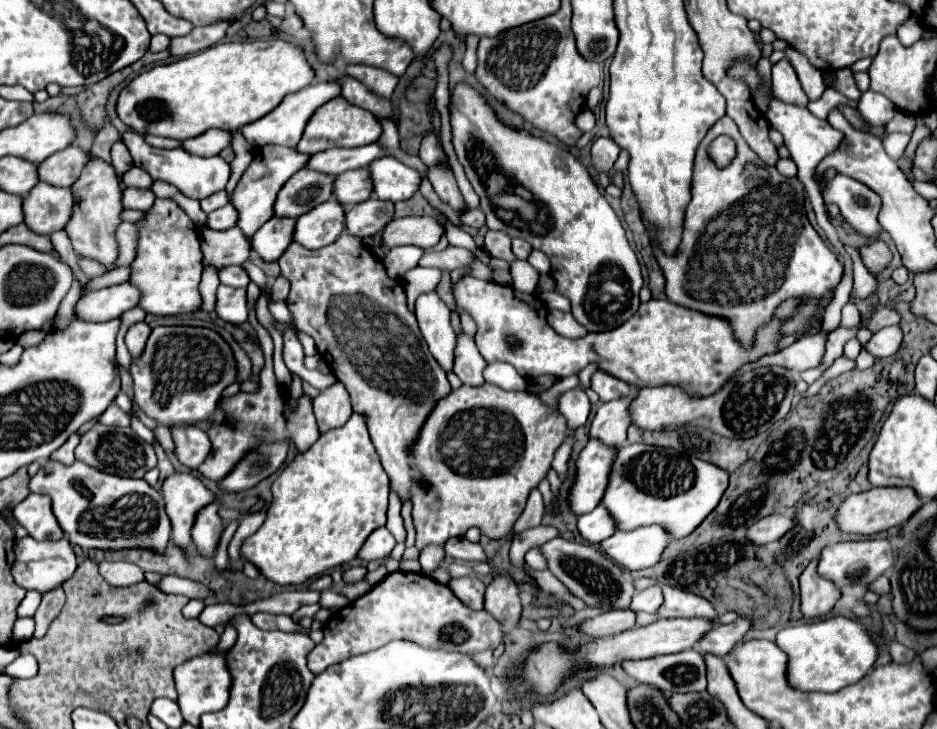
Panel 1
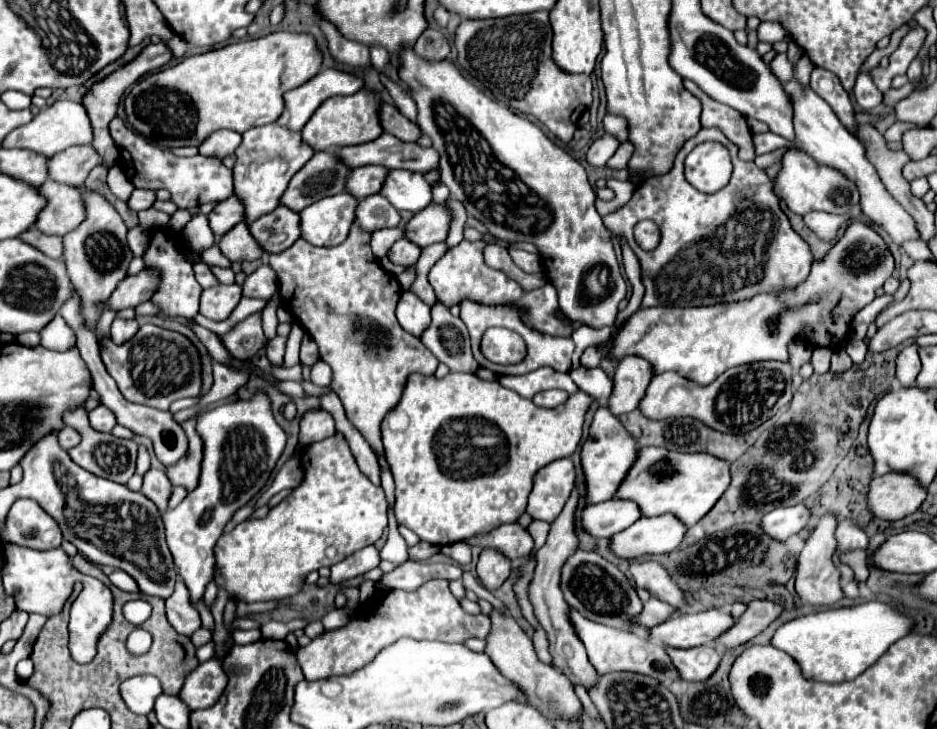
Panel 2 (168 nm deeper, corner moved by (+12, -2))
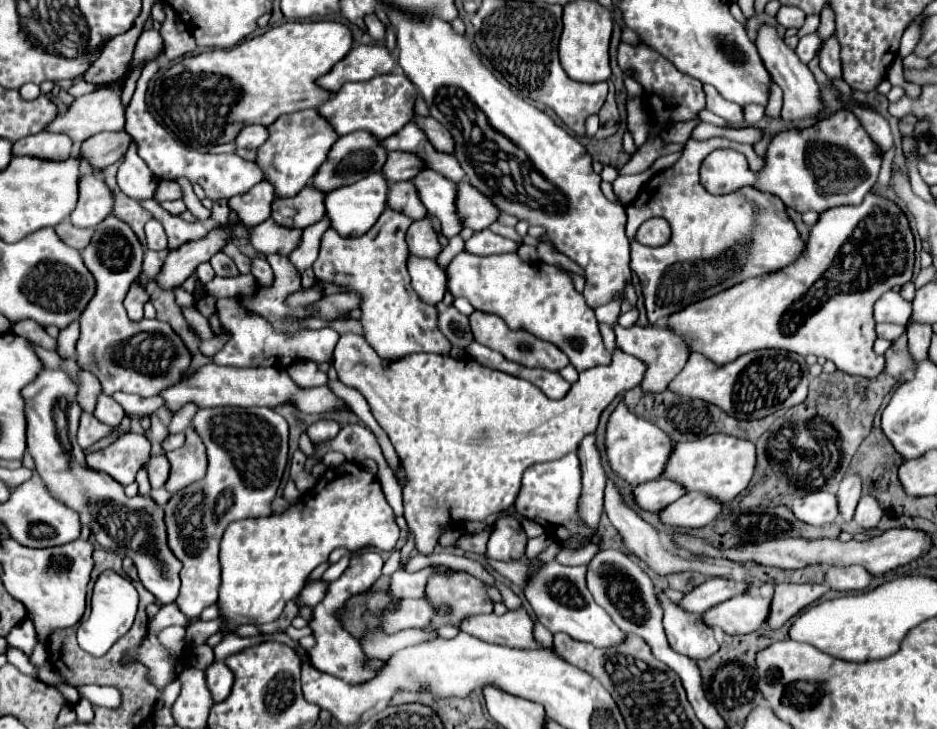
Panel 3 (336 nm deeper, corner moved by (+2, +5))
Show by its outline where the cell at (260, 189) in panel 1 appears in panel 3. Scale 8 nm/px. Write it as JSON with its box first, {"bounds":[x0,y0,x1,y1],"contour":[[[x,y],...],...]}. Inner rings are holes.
{"bounds":[255,109,339,199],"contour":[[[317,109],[283,115],[281,119],[277,119],[277,123],[271,123],[267,131],[269,139],[261,145],[261,149],[257,149],[255,163],[261,167],[265,181],[273,183],[279,199],[297,195],[315,175],[319,165],[327,159],[331,145],[339,139],[329,123],[317,113]]]}

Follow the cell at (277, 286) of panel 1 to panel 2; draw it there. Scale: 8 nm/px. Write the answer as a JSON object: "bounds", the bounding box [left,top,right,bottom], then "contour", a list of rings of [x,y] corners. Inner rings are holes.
{"bounds":[221,314,267,360],"contour":[[[251,314],[243,322],[235,324],[227,334],[221,336],[221,342],[235,358],[251,360],[267,344],[261,328],[261,314]]]}

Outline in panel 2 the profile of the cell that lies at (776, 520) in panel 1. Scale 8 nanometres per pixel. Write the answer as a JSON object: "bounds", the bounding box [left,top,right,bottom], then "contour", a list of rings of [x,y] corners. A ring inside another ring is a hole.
{"bounds":[763,504,811,540],"contour":[[[797,504],[791,508],[777,508],[763,518],[763,530],[777,540],[787,540],[789,536],[799,534],[803,528],[807,528],[809,518],[811,510],[805,504]]]}

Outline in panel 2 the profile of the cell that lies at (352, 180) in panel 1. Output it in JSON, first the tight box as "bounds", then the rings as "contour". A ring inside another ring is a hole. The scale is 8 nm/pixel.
{"bounds":[347,166,389,198],"contour":[[[361,166],[351,172],[347,182],[347,192],[355,194],[355,198],[367,198],[377,194],[383,188],[389,170],[385,166]]]}

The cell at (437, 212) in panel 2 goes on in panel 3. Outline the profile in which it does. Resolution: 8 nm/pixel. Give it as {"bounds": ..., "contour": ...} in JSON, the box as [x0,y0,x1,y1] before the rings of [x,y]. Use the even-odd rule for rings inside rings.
{"bounds":[457,181,499,231],"contour":[[[461,181],[457,185],[457,215],[461,215],[461,223],[465,223],[465,227],[481,231],[497,219],[499,209],[467,181]]]}

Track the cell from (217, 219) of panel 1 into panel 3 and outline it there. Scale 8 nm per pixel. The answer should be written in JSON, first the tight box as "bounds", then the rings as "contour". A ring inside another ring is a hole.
{"bounds":[229,181,275,227],"contour":[[[261,181],[251,191],[229,199],[229,207],[237,213],[237,217],[243,225],[253,227],[253,225],[269,219],[273,199],[275,199],[273,185],[267,181]]]}

